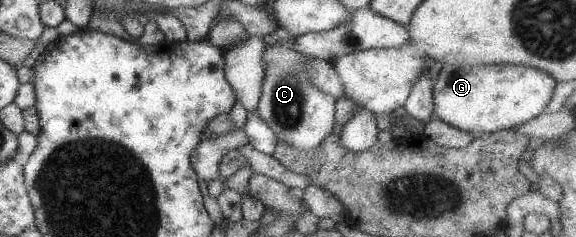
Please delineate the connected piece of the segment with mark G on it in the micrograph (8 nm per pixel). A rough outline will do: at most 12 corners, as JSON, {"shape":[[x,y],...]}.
{"shape":[[523,64],[433,73],[435,117],[485,137],[540,116],[557,80]]}

